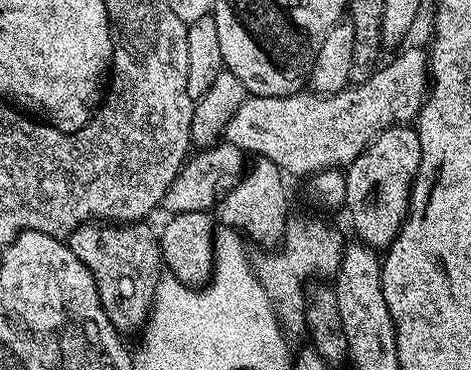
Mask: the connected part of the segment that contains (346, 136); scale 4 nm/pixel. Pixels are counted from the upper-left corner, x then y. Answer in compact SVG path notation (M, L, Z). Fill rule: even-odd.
M425 50L406 51L398 55L390 64L379 66L377 71L368 77L368 81L356 83L338 91L334 95L317 93L299 93L284 97L260 97L250 95L232 113L224 132L225 142L236 145L243 153L255 151L254 155L272 161L287 176L304 175L311 177L320 171L345 169L350 166L360 153L377 137L381 131L389 127L410 125L417 120L418 110L426 99L428 90L428 55Z

